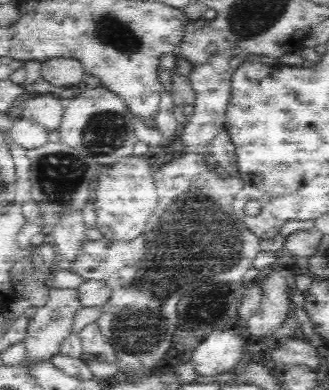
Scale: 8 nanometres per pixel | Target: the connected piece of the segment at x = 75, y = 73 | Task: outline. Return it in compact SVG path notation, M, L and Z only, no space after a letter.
M61 58L61 60L47 60L45 64L41 64L41 76L59 92L59 88L63 90L71 86L83 86L87 72L83 72L77 60Z

